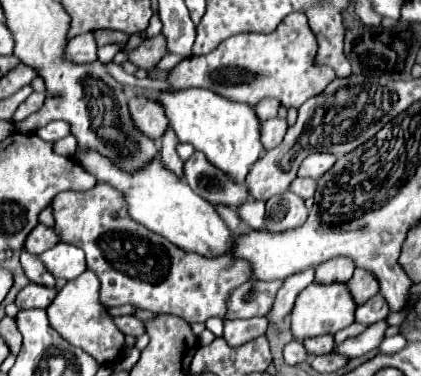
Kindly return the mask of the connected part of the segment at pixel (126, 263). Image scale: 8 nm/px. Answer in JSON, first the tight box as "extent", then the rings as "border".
{"extent":[51,183,253,323],"border":[[[97,183],[89,193],[59,193],[51,207],[61,241],[81,247],[87,255],[87,269],[97,273],[105,307],[129,303],[159,315],[183,317],[187,323],[205,323],[209,317],[223,317],[229,289],[253,275],[249,261],[227,255],[207,259],[185,253],[133,221],[125,209],[123,193],[109,183]]]}

